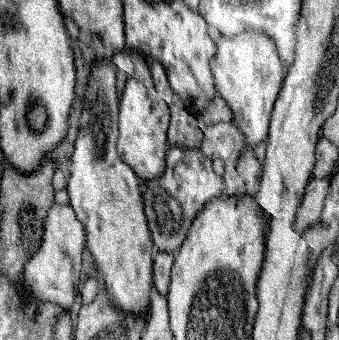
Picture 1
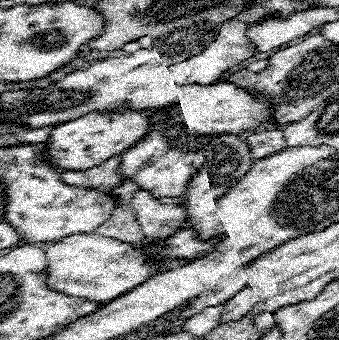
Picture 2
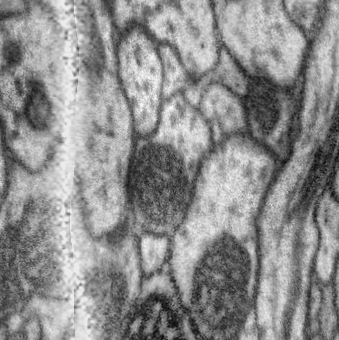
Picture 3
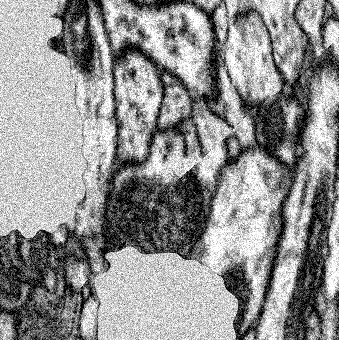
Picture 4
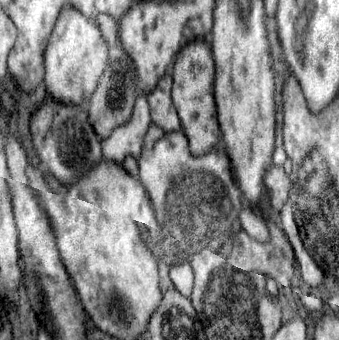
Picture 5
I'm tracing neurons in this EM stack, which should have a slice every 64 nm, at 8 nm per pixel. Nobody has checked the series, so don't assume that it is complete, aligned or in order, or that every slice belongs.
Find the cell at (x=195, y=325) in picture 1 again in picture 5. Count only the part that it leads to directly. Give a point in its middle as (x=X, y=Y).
(x=116, y=278)

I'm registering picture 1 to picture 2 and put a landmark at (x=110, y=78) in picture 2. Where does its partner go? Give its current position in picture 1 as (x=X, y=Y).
(x=92, y=154)

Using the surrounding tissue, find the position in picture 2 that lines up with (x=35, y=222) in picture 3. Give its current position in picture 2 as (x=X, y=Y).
(x=165, y=45)

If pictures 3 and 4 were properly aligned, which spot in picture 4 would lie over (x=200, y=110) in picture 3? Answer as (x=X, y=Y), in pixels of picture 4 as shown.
(x=202, y=147)

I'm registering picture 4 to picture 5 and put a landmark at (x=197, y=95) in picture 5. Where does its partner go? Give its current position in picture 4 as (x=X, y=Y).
(x=136, y=96)

